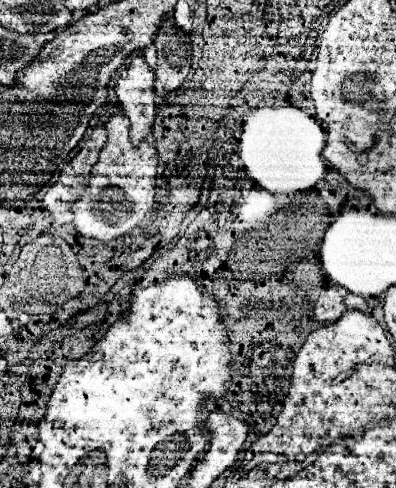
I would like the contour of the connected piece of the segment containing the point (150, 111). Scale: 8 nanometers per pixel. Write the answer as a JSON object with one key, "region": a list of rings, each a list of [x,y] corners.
{"region":[[[143,50],[133,52],[131,62],[127,64],[127,76],[121,76],[115,84],[119,106],[131,122],[131,142],[139,144],[151,132],[155,120],[155,102],[153,102],[153,70],[145,62]]]}

